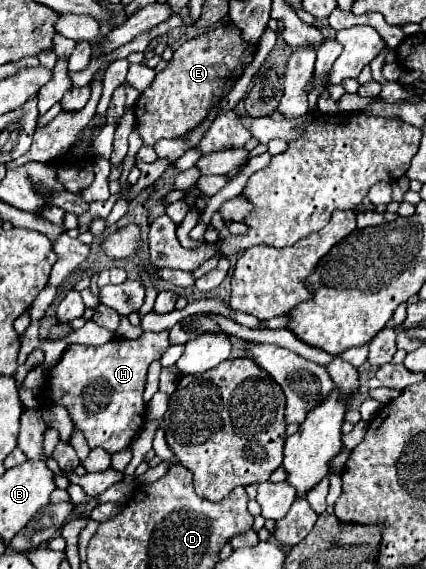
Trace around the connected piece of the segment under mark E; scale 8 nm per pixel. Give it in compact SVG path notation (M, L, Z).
M233 24L217 26L211 32L183 42L173 52L167 68L155 76L155 80L133 106L143 144L153 146L161 138L181 138L197 124L201 124L211 106L219 100L227 78L243 74L245 66L251 64L255 52L257 46L249 46L247 42L243 42L239 30Z

